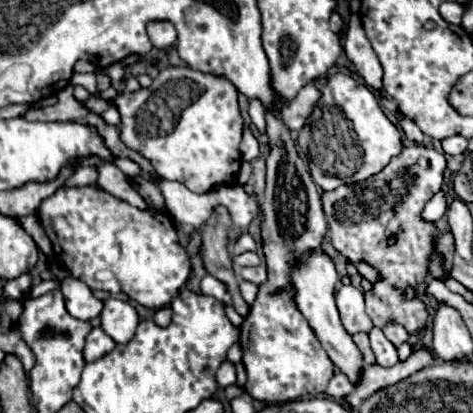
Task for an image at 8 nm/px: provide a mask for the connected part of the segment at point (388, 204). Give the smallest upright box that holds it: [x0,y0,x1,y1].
[323,145,445,331]

